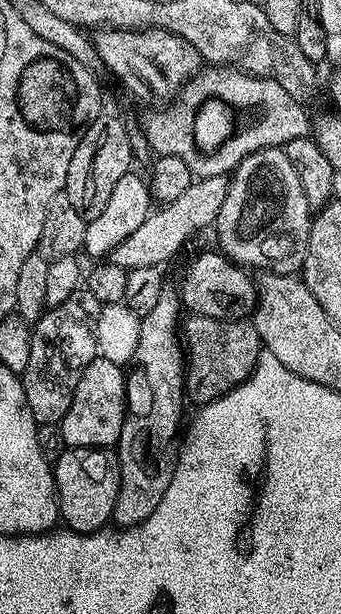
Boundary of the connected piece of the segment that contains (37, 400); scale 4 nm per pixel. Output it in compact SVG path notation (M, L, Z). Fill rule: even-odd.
M88 288L75 291L63 304L46 309L41 318L32 327L31 357L27 359L25 373L20 375L23 392L27 396L27 404L31 408L31 416L43 426L56 426L67 416L67 408L71 408L71 400L75 396L75 384L79 384L79 376L83 376L83 368L98 357L97 341L95 340L95 324L99 320L102 304L91 296Z

